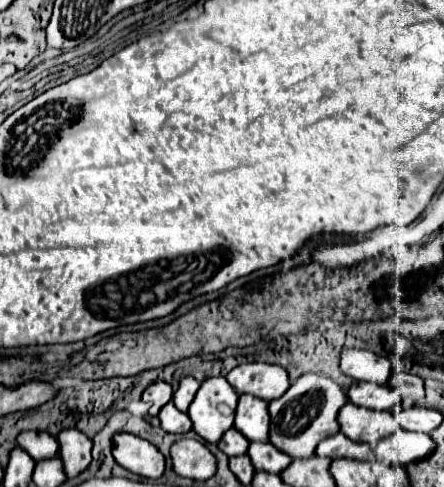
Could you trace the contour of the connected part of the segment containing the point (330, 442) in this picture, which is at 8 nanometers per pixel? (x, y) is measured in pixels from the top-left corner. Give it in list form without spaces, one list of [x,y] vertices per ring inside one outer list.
[[[336,433],[328,439],[324,439],[318,447],[316,447],[316,455],[320,457],[330,457],[330,459],[338,459],[338,457],[346,457],[346,459],[358,459],[358,461],[368,461],[368,457],[362,455],[372,455],[372,449],[364,443],[356,443],[348,437],[344,437],[342,433]]]

